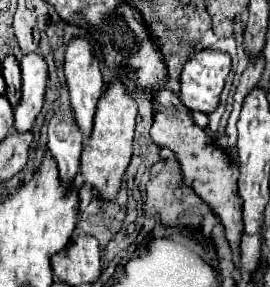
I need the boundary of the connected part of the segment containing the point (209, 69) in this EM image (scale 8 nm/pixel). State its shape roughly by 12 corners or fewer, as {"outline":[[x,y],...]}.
{"outline":[[196,51],[180,75],[180,101],[206,115],[218,107],[228,53]]}

